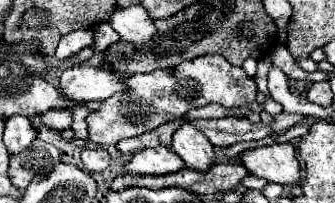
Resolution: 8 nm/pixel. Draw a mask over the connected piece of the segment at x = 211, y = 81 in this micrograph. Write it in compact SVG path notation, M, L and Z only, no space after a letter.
M219 54L199 56L195 60L187 60L179 64L175 70L155 70L149 74L135 74L127 80L127 92L119 92L119 96L111 96L101 102L99 110L87 116L89 124L89 142L95 146L115 146L123 138L141 136L147 130L153 130L173 118L181 118L185 112L217 102L227 108L243 106L255 102L257 84L253 78L245 74L243 68L231 66Z

